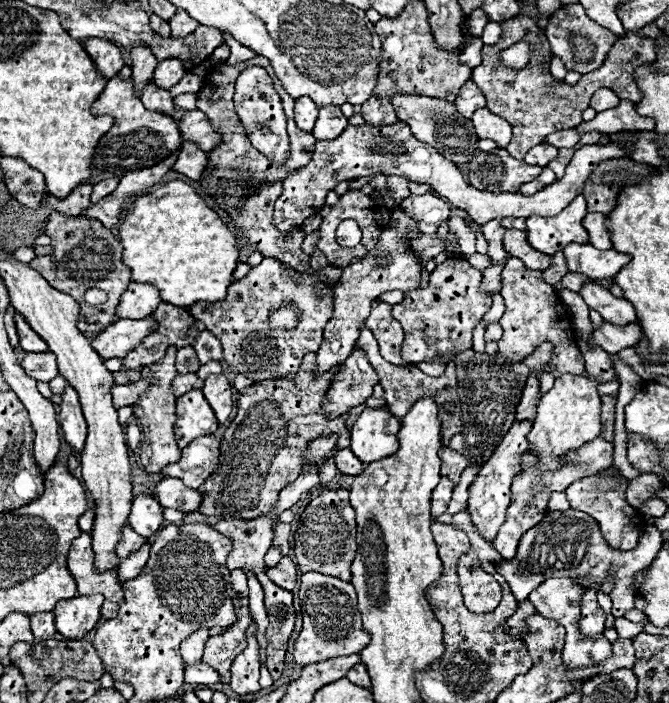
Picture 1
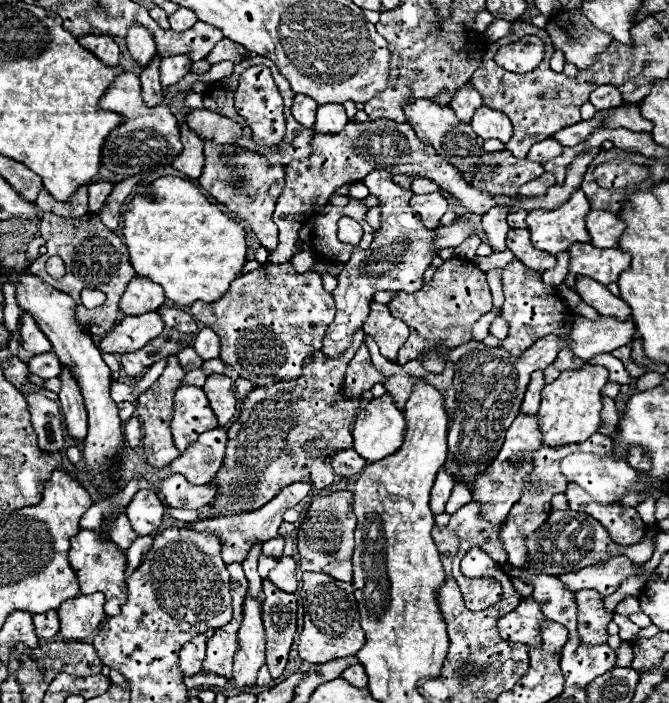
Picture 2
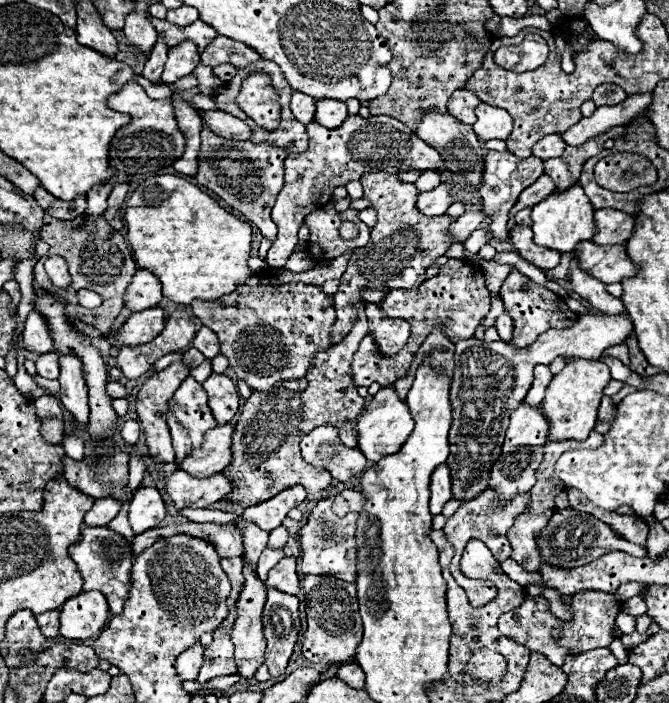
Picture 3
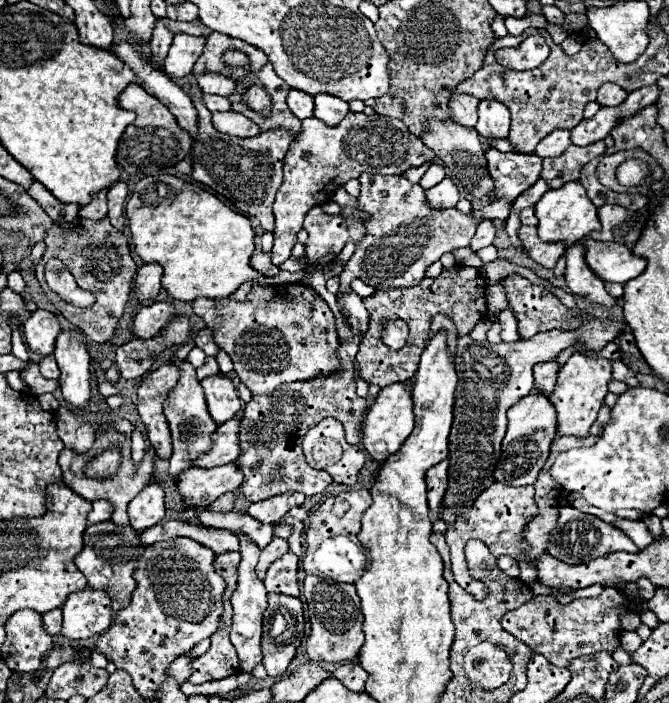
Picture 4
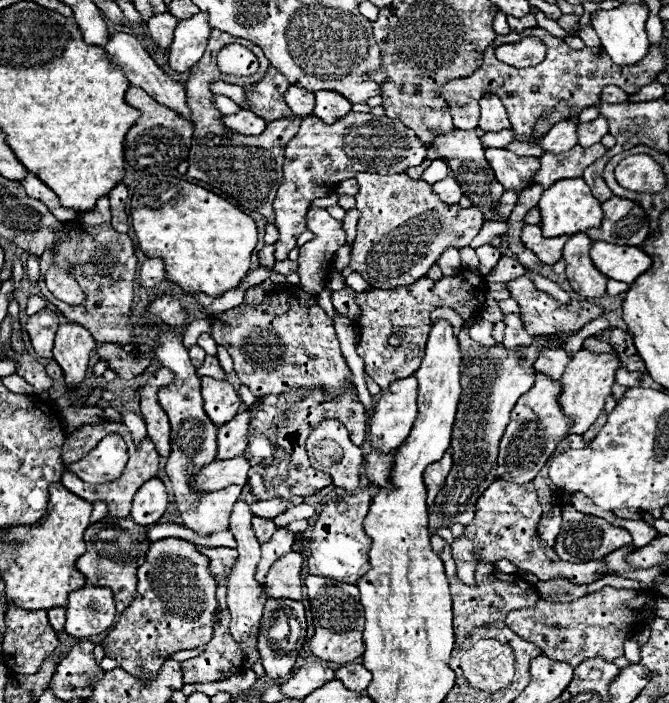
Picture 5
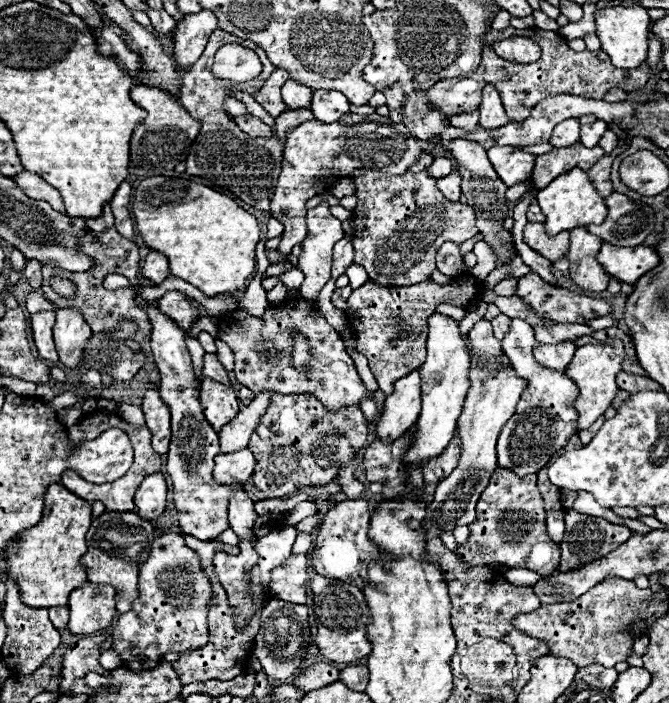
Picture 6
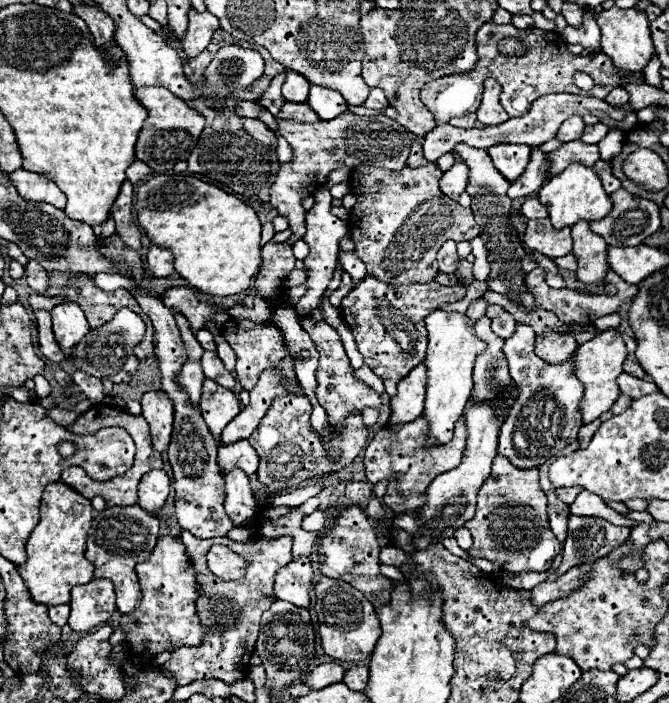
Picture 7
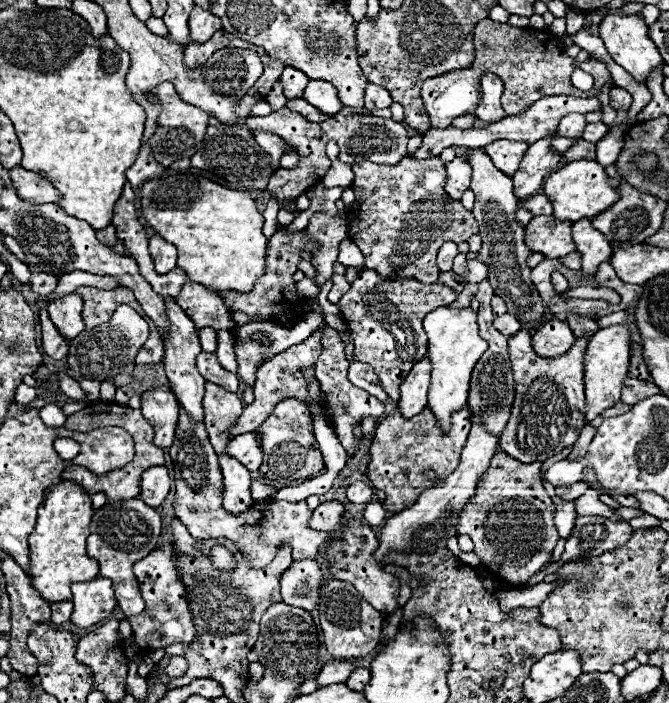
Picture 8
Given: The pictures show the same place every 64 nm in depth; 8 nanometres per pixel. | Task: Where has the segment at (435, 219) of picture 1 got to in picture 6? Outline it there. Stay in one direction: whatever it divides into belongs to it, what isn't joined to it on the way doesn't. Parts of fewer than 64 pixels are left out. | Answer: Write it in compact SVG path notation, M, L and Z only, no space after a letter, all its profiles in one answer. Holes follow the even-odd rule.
M452 170L450 176L436 180L436 188L438 188L438 190L440 190L448 200L456 202L456 200L460 198L460 182L462 182L460 174L458 174L456 170Z

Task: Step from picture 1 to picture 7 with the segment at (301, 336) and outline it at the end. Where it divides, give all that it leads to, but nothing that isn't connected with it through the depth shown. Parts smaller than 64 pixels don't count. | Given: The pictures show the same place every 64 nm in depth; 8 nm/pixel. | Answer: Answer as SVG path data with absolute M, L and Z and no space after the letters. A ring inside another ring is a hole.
M298 314L298 322L312 336L312 340L316 344L316 350L320 352L320 362L318 362L318 368L316 368L316 380L318 380L316 398L318 398L320 406L328 412L330 422L336 426L338 422L348 418L352 412L362 412L366 406L372 406L372 408L380 410L380 396L370 386L366 386L364 382L360 382L354 376L354 368L350 366L350 360L344 352L344 346L342 346L342 340L340 340L338 332L324 322L314 322L310 314ZM230 318L222 326L222 334L224 334L226 342L234 348L234 352L238 356L236 368L234 368L236 370L236 380L246 390L252 390L258 384L260 372L272 370L288 354L288 350L284 346L284 340L282 340L282 330L272 320L252 322L252 320L242 320L242 318Z

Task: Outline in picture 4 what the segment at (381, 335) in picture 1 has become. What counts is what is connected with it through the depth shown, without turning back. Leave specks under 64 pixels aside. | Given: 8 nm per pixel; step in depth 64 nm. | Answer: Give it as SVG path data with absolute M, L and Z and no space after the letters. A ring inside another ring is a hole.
M390 320L382 326L380 338L390 350L400 350L408 340L408 324L404 320Z

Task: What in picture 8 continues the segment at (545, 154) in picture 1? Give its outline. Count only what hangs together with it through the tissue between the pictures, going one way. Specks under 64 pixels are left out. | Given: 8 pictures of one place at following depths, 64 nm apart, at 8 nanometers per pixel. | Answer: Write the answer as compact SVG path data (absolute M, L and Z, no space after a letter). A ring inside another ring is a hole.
M568 114L560 120L560 128L558 128L558 134L564 136L564 138L582 138L582 132L584 132L584 124L586 124L586 118L584 114Z

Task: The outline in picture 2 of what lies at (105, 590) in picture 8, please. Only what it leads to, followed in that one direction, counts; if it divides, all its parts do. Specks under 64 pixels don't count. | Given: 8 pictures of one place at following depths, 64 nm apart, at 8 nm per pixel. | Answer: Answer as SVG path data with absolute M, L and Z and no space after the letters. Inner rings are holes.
M102 594L76 596L62 602L56 608L60 618L60 634L66 640L82 640L90 636L106 616L102 606L104 606Z

